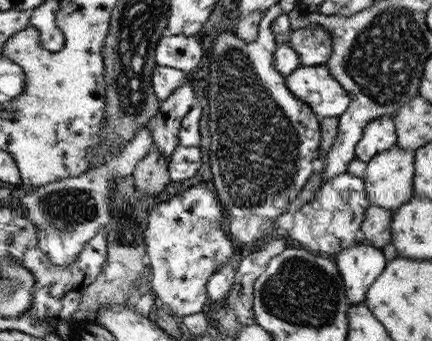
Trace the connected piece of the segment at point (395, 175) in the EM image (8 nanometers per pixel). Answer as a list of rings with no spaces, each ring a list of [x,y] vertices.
[[[397,144],[382,151],[367,162],[363,174],[365,189],[372,205],[378,205],[388,210],[396,210],[402,204],[408,203],[416,195],[414,178],[416,175],[416,152],[414,149],[402,148]]]

